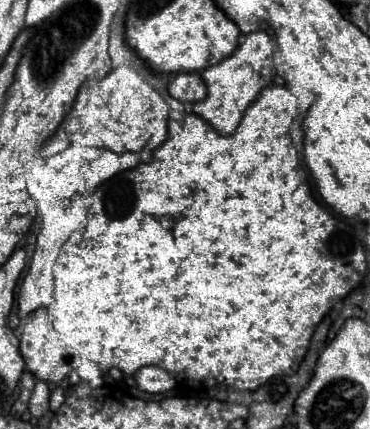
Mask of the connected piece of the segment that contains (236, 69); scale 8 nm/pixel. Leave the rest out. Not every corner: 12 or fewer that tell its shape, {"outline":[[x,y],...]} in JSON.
{"outline":[[271,37],[239,47],[201,73],[207,97],[193,113],[219,135],[272,82]]}

